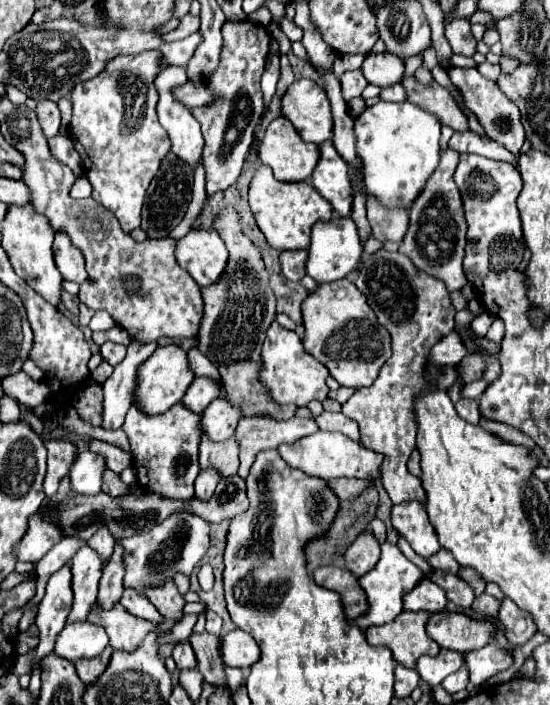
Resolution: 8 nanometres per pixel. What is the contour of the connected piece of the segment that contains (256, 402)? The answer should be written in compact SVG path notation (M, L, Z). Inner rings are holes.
M221 209L213 221L213 229L217 229L227 245L229 263L227 271L223 271L223 279L219 279L215 287L205 287L205 315L197 333L197 347L219 367L227 399L243 407L245 415L265 413L275 419L289 419L299 407L293 403L275 403L263 383L259 383L259 367L263 365L261 345L267 327L275 321L275 295L269 285L269 273L259 249L243 233L237 209Z

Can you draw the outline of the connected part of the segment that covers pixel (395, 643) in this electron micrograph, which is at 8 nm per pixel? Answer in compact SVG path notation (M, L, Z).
M403 611L391 623L369 627L365 635L371 645L389 647L393 659L411 669L421 655L435 657L441 649L425 631L427 619L427 611Z

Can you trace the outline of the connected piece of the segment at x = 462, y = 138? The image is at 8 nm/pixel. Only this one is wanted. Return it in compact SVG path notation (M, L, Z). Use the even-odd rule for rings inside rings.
M467 129L467 131L455 131L455 135L449 139L449 147L459 153L475 153L489 159L499 159L517 165L517 159L513 153L509 153L503 145L495 143L493 139L481 137L479 133Z

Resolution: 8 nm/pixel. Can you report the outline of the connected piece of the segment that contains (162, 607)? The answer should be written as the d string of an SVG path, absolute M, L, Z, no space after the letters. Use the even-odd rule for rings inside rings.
M173 581L163 583L163 587L155 587L155 591L151 591L151 595L147 595L147 599L159 609L159 613L163 617L171 617L171 619L181 617L181 609L183 609L185 601Z

